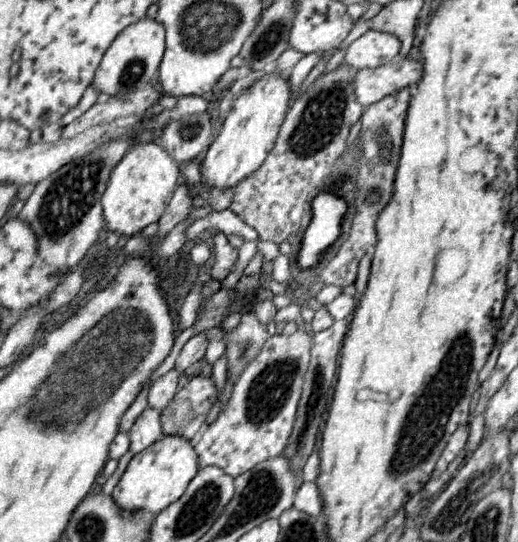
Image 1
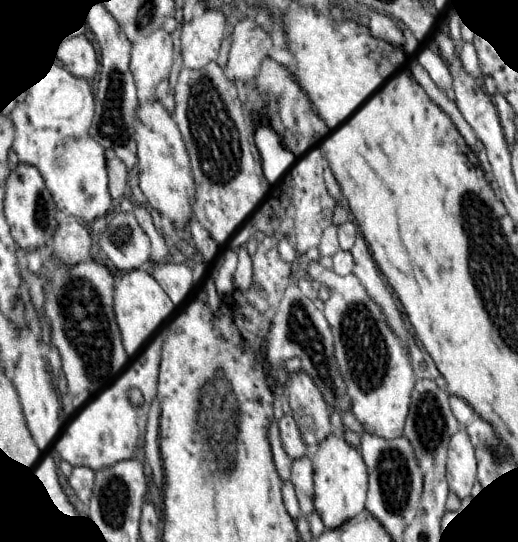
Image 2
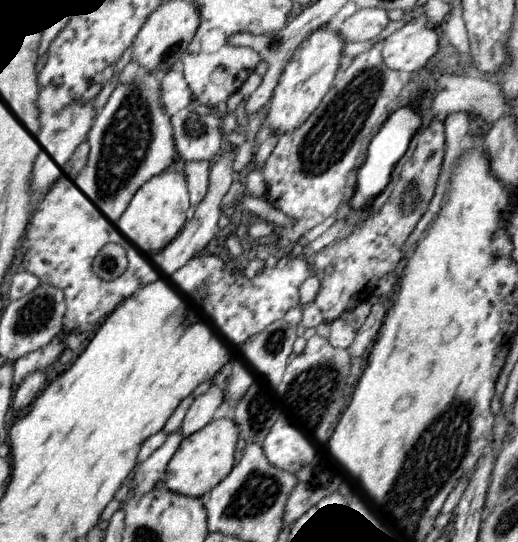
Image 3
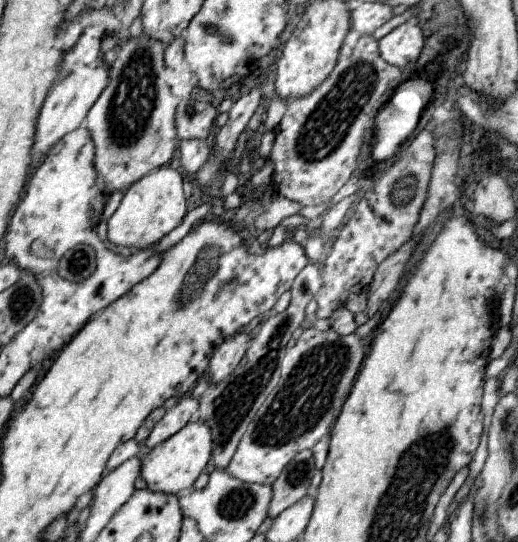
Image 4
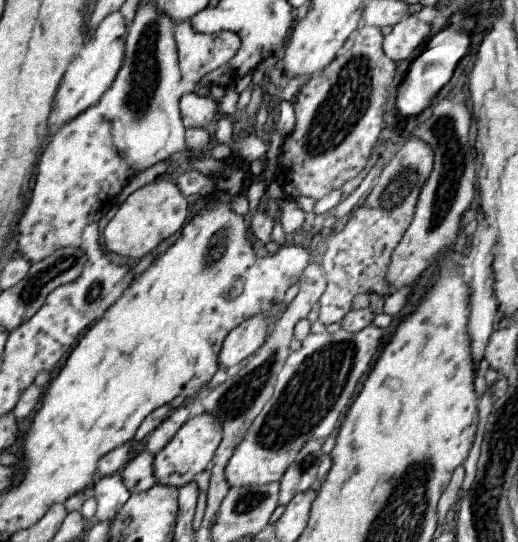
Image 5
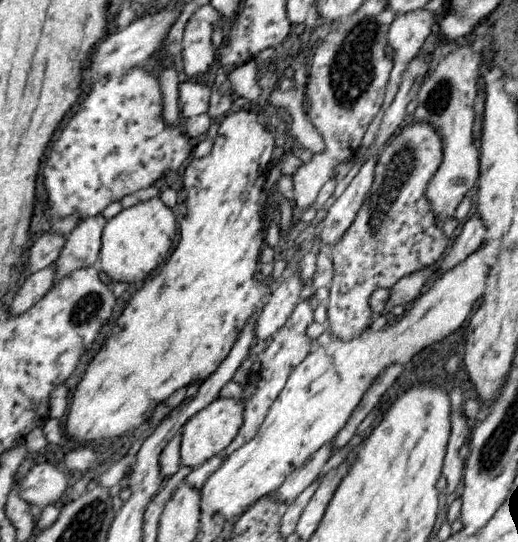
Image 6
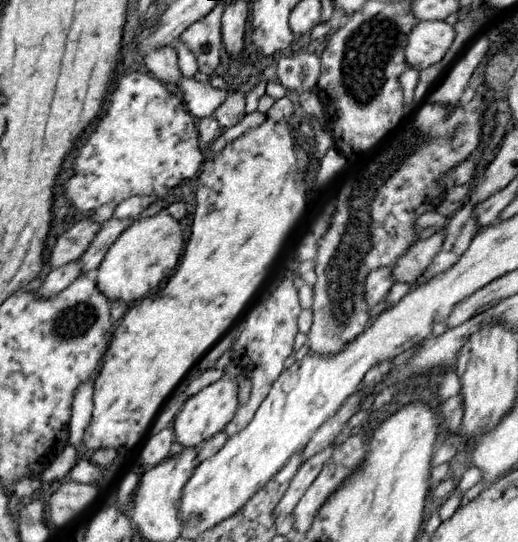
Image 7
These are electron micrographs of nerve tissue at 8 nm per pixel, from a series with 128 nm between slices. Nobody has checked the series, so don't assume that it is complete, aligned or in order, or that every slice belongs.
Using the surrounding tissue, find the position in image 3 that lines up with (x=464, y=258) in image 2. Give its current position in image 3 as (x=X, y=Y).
(x=427, y=413)

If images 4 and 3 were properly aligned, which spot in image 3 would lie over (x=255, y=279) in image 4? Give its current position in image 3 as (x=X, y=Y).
(x=257, y=293)

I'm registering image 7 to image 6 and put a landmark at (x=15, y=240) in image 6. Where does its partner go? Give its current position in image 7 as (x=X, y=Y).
(x=17, y=250)

